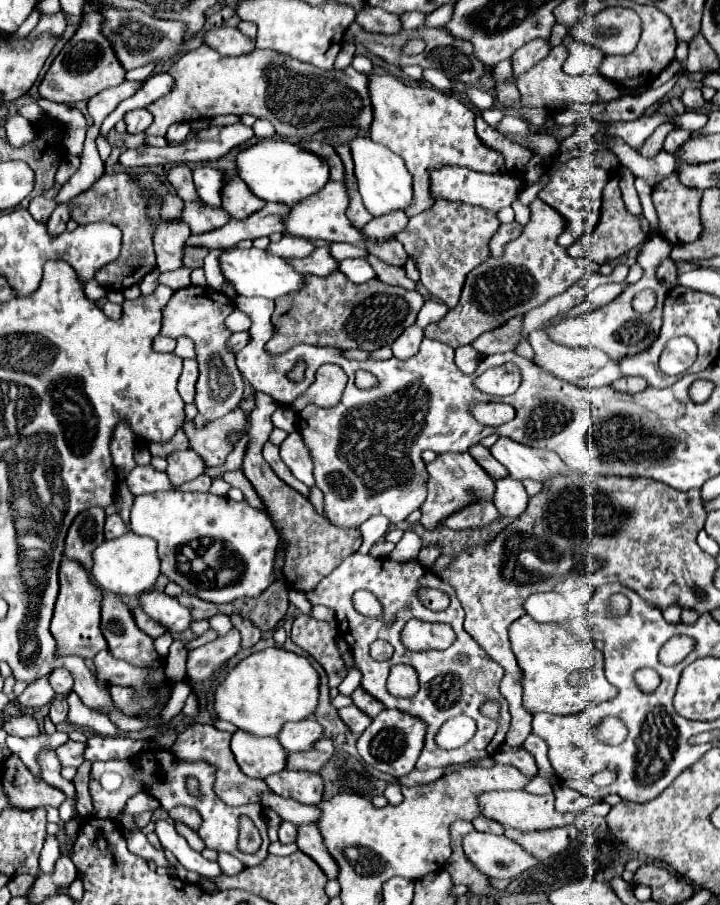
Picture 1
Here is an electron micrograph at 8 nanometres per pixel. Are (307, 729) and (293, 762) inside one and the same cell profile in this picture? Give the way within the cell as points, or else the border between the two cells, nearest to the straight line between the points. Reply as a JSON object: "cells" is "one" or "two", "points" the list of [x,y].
{"cells":"two","points":[[289,753],[310,751],[317,744],[317,741],[320,741],[322,740],[322,738],[325,737]]}

